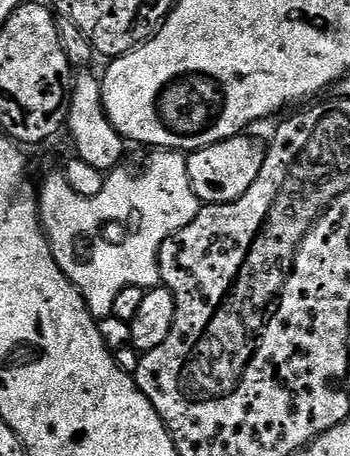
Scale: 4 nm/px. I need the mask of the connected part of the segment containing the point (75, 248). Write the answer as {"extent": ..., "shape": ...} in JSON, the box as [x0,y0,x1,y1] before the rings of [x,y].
{"extent":[42,149,200,319],"shape":[[[155,149],[154,154],[146,162],[143,174],[129,174],[126,168],[111,170],[106,174],[104,188],[91,198],[81,198],[79,194],[70,194],[68,200],[74,205],[74,211],[63,218],[42,218],[42,228],[52,248],[52,256],[56,264],[72,280],[72,284],[84,296],[86,307],[95,319],[109,318],[113,315],[116,296],[129,286],[139,286],[141,290],[149,290],[161,283],[160,248],[164,240],[168,240],[184,224],[192,224],[196,220],[200,203],[192,188],[192,180],[188,180],[187,155],[177,150]]]}

